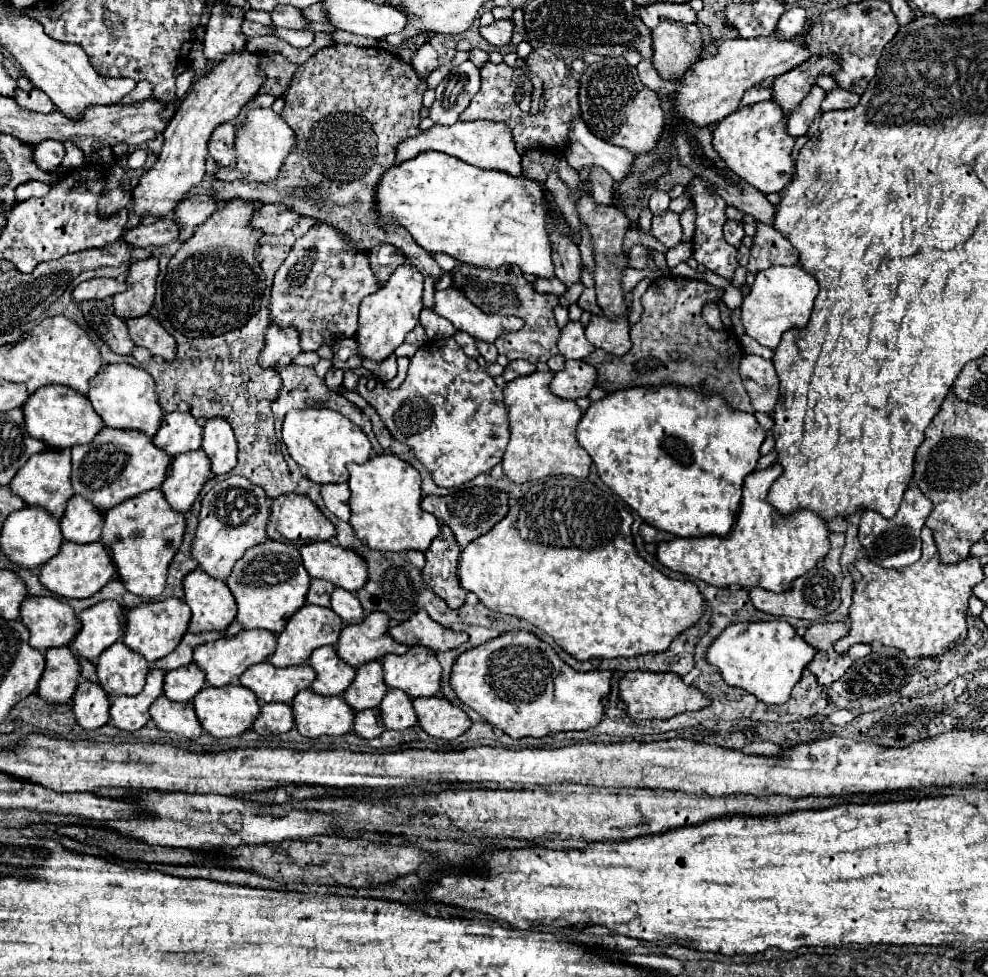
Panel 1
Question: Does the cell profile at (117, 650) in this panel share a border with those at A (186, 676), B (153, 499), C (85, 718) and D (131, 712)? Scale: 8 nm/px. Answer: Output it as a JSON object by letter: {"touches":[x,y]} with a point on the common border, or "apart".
{"A":"apart","B":"apart","C":{"touches":[103,689]},"D":{"touches":[139,692]}}

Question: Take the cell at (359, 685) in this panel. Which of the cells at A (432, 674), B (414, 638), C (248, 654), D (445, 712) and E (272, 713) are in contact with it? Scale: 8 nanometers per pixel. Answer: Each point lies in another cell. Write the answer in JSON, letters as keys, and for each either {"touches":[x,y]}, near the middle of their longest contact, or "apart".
{"A":{"touches":[383,675]},"B":"apart","C":"apart","D":"apart","E":"apart"}

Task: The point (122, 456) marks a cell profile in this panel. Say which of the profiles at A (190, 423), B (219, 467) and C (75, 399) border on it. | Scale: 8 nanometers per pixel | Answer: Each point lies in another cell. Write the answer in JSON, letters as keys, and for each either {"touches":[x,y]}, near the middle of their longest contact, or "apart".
{"A":{"touches":[161,448]},"B":"apart","C":{"touches":[90,441]}}

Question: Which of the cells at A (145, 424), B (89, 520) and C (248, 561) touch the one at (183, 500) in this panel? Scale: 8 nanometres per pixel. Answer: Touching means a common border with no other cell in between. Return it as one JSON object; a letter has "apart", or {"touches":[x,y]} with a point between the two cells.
{"A":"apart","B":"apart","C":"apart"}

